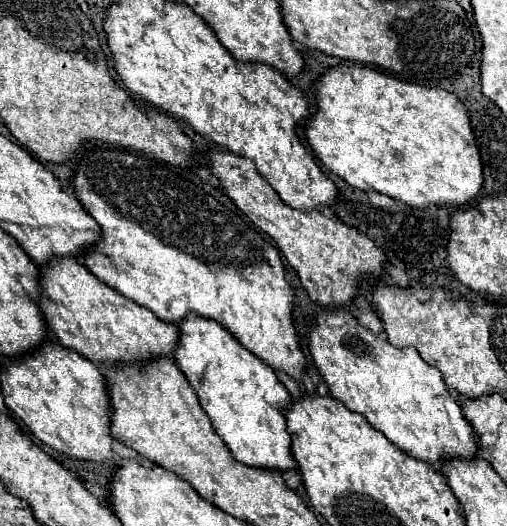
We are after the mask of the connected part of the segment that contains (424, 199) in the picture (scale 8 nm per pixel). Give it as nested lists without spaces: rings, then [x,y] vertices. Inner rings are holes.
[[[366,66],[330,68],[316,84],[318,114],[306,126],[306,136],[316,156],[336,176],[364,192],[376,190],[394,200],[402,200],[412,208],[470,204],[484,186],[484,164],[470,126],[468,108],[442,88],[426,88],[404,82]]]

